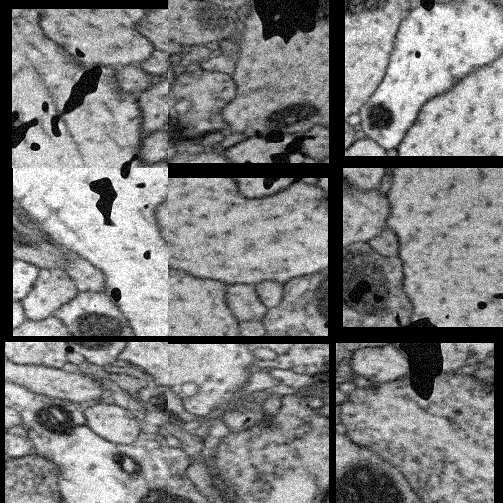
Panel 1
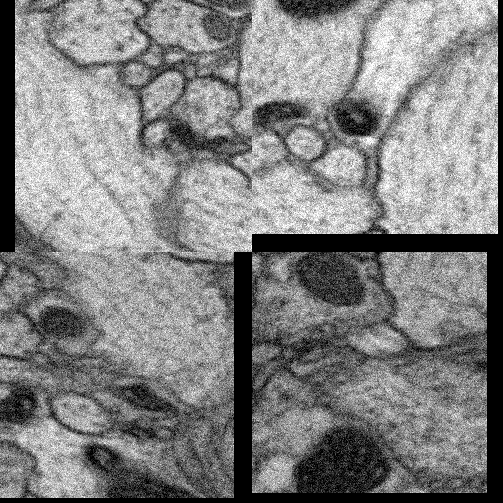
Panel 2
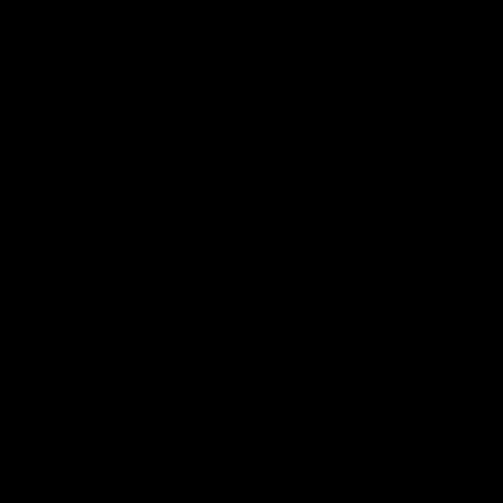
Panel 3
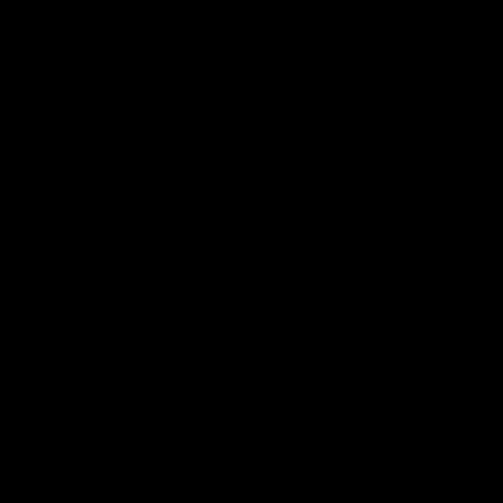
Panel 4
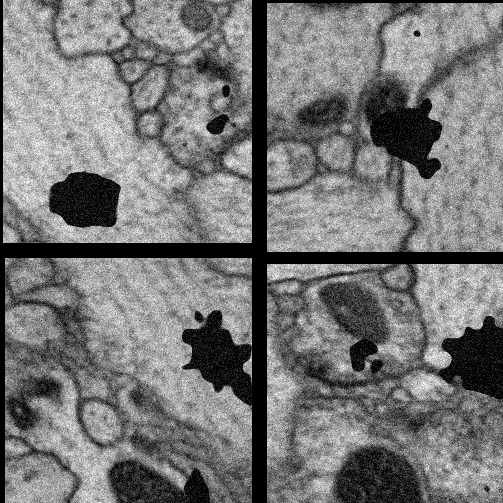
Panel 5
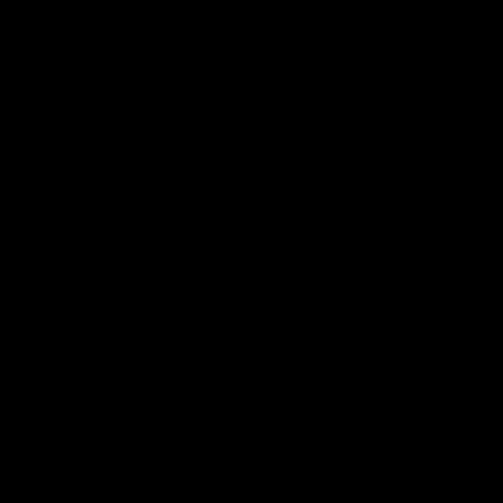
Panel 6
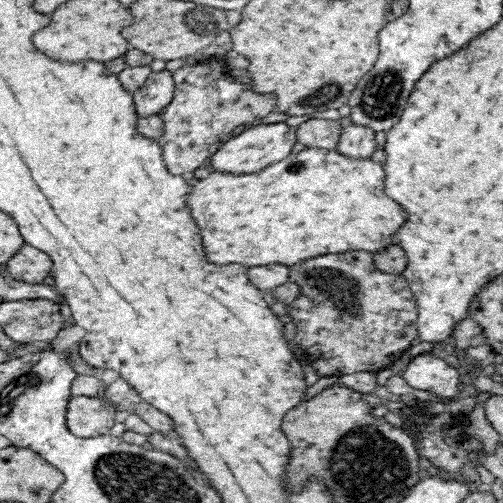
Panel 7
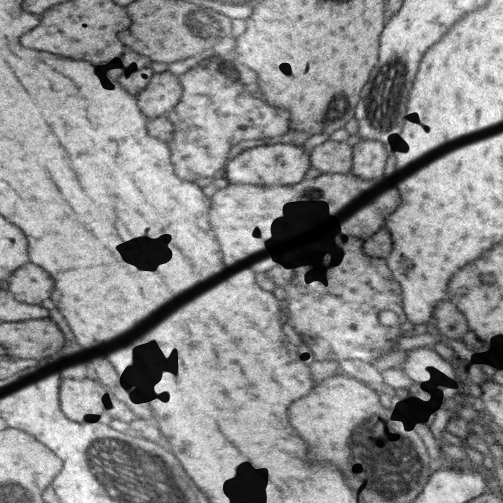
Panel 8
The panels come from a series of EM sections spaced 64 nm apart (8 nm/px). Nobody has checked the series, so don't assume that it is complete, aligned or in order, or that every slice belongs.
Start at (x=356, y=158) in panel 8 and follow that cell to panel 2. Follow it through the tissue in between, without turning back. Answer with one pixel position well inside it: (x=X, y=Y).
(x=343, y=166)

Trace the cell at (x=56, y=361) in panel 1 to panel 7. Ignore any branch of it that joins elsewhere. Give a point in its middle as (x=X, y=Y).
(x=32, y=321)

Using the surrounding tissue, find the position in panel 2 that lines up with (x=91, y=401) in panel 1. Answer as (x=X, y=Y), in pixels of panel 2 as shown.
(x=61, y=392)

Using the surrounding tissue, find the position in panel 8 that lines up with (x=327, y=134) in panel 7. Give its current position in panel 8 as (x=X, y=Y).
(x=340, y=160)

